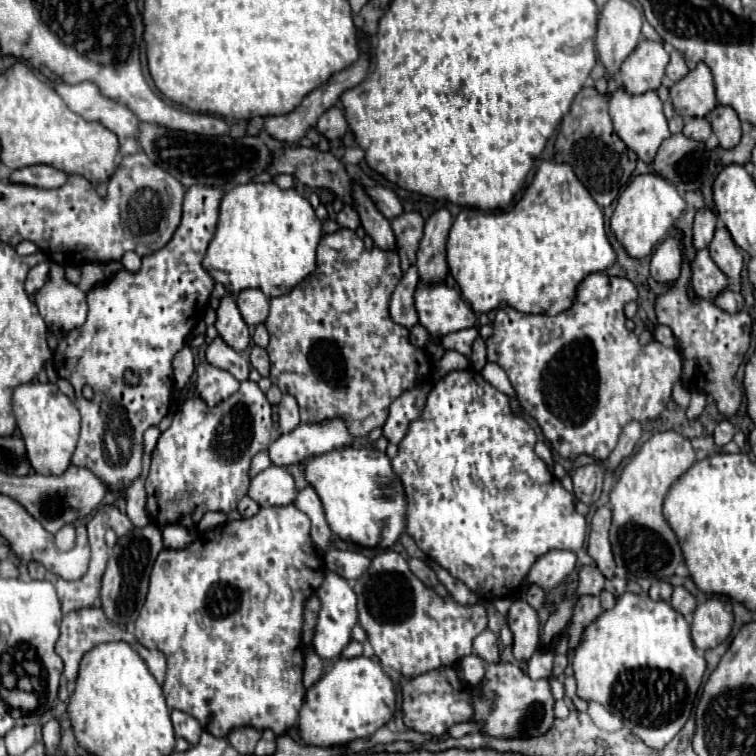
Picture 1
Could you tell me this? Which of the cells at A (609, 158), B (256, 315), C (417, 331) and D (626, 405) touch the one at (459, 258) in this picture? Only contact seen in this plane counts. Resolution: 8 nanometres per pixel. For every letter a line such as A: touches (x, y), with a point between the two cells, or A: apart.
A: touches (580, 181)
B: apart
C: apart
D: touches (557, 313)

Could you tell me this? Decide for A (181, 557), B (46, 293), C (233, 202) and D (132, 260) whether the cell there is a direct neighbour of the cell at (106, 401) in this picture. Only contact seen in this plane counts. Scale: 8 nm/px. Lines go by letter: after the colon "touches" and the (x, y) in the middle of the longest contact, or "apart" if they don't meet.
A: apart
B: touches (75, 327)
C: touches (210, 241)
D: touches (133, 271)

